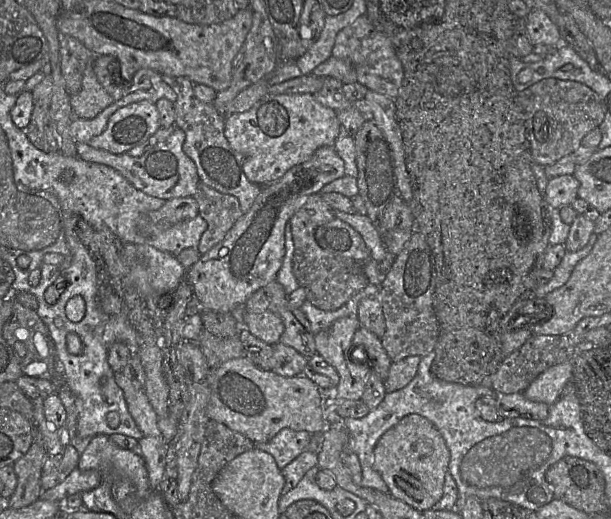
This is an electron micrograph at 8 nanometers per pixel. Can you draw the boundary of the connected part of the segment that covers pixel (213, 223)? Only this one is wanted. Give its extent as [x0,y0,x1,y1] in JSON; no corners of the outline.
[192,181,243,255]

